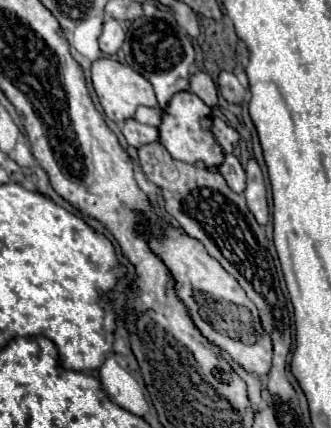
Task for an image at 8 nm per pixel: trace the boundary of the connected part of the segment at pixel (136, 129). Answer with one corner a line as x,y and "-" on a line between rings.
126,119
126,121
120,125
120,131
122,131
122,135
126,137
128,145
132,145
132,147
142,147
142,145
152,143
152,141
158,139
156,127
142,125
142,123
138,123
136,119

